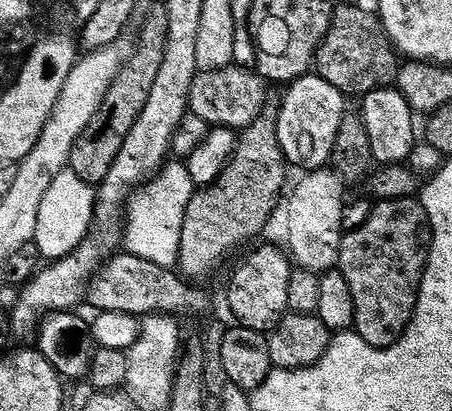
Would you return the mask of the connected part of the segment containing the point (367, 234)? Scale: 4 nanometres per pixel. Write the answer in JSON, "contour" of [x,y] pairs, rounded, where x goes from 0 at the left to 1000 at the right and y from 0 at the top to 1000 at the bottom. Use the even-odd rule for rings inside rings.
{"contour":[[[878,477],[872,487],[834,487],[803,530],[792,555],[770,557],[757,572],[743,650],[768,676],[768,706],[777,706],[777,735],[785,745],[781,798],[825,847],[854,847],[887,820],[909,764],[918,754],[931,662],[940,652],[942,606],[923,564],[940,564],[945,538],[929,484],[914,477]]]}

